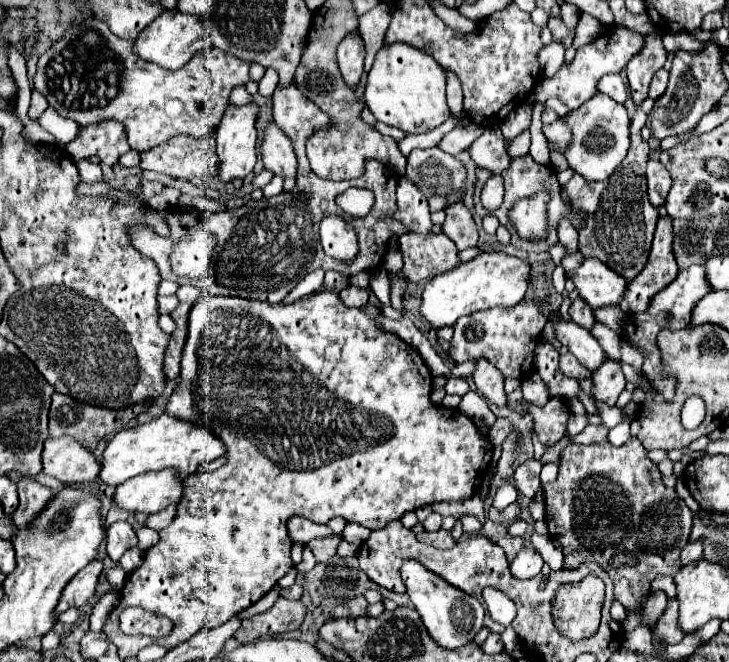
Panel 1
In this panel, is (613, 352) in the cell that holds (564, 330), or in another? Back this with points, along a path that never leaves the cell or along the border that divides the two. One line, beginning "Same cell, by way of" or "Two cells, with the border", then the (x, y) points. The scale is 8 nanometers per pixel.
Two cells, with the border (591, 332), (591, 335), (593, 335), (593, 337), (597, 339), (599, 345), (601, 345), (601, 347), (603, 348), (603, 351), (605, 351), (607, 358)

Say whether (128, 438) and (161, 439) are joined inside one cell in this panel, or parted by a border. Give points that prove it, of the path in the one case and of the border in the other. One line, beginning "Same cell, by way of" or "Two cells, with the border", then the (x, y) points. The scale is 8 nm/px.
Same cell, by way of (144, 437)

